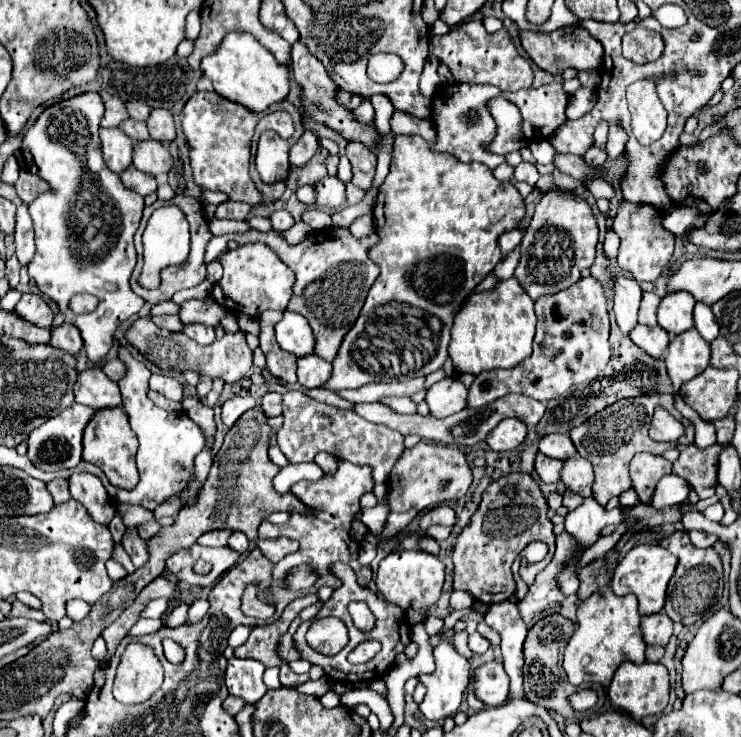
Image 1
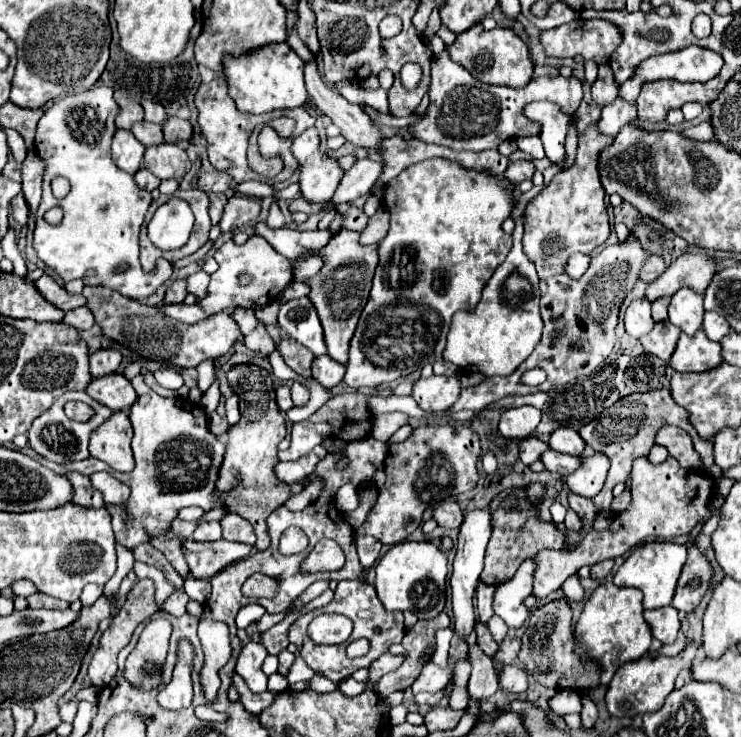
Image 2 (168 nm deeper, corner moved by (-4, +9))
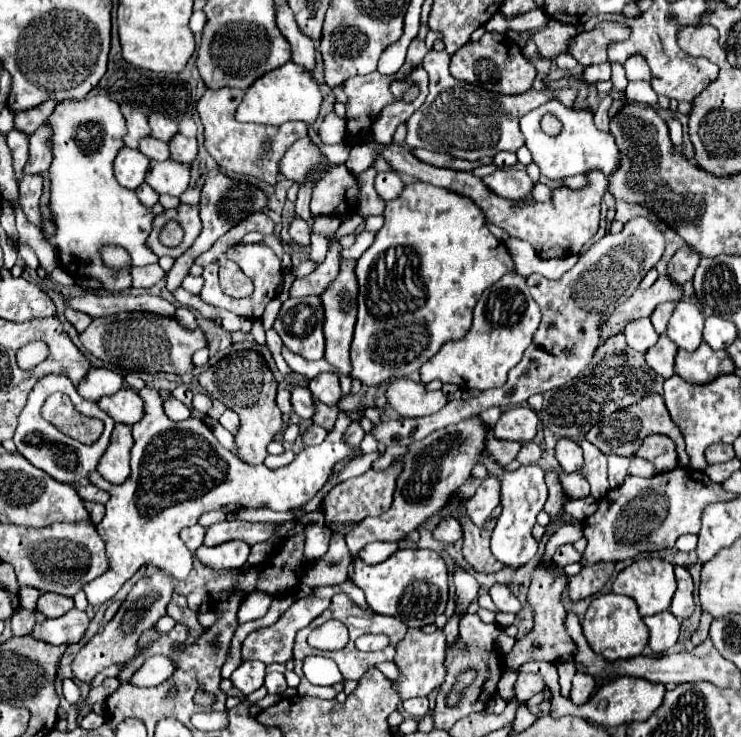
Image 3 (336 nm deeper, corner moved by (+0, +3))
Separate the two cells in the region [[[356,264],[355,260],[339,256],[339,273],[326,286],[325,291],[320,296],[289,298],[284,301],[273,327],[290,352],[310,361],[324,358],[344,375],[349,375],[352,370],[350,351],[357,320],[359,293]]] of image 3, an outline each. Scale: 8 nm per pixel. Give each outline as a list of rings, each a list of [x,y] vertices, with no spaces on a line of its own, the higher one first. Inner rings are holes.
[[[339,256],[339,273],[336,274],[336,278],[326,286],[325,291],[319,296],[324,312],[325,351],[323,358],[329,365],[332,365],[344,375],[349,375],[352,370],[350,351],[357,320],[359,293],[359,283],[357,273],[355,273],[356,264],[357,261],[355,260],[352,261]]]
[[[319,296],[289,298],[282,303],[274,330],[290,352],[304,359],[316,361],[323,358],[325,337],[324,312]]]

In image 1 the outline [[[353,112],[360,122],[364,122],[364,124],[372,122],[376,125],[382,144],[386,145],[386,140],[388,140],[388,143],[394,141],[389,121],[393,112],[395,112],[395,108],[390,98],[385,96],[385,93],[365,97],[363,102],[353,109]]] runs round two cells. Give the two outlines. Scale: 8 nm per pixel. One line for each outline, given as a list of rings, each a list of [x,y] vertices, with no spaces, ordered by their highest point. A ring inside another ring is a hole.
[[[385,93],[376,94],[375,96],[371,96],[369,99],[374,111],[376,111],[373,124],[376,125],[376,129],[379,130],[381,143],[386,145],[386,140],[388,140],[388,143],[392,143],[392,141],[394,141],[394,135],[391,133],[389,121],[393,112],[395,112],[394,105],[390,98],[385,96]]]
[[[365,97],[363,102],[353,109],[356,118],[358,118],[360,122],[364,122],[364,124],[374,123],[374,115],[376,115],[376,111],[374,111],[369,98],[370,97]]]

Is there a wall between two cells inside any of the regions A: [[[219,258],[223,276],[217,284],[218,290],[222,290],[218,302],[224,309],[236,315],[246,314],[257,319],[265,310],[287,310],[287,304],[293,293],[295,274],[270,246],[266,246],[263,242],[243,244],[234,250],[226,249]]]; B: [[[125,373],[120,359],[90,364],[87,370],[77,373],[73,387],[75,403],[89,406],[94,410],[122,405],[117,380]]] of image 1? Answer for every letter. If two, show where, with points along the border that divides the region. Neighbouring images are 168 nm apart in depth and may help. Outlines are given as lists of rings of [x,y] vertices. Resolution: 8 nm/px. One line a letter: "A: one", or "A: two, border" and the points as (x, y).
A: one
B: two, border (99, 364), (98, 366), (116, 382)

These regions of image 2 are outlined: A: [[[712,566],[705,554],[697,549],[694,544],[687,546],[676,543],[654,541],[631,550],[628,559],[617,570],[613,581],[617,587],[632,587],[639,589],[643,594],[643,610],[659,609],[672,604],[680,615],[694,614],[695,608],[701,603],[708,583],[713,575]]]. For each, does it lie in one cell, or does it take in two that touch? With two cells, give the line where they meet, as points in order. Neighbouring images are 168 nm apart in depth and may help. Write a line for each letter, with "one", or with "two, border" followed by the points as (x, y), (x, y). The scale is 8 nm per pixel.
A: two, border (687, 546), (686, 558), (683, 562), (681, 573), (677, 578), (672, 603)

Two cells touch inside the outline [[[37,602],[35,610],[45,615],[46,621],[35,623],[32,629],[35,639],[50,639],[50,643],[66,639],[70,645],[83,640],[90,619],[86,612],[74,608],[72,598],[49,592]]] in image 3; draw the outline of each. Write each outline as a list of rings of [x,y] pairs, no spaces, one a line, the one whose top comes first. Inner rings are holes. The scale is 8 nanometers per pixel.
[[[44,593],[36,603],[36,611],[40,611],[47,619],[62,617],[74,608],[72,598],[59,596],[57,593]]]
[[[71,609],[62,617],[50,618],[42,623],[35,623],[32,635],[35,639],[50,639],[56,643],[58,639],[66,639],[70,645],[83,640],[83,635],[89,627],[90,619],[84,611]]]

